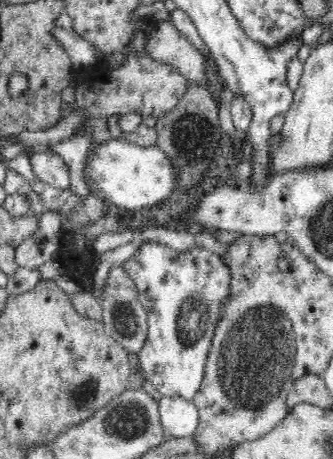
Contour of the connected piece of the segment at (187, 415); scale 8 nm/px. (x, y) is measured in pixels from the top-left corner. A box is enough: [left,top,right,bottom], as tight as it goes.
[158,396,199,438]

